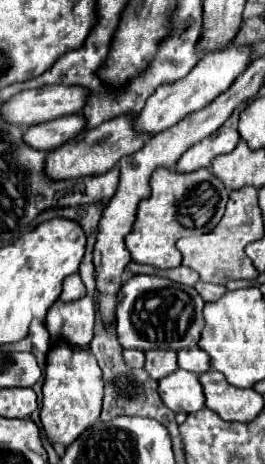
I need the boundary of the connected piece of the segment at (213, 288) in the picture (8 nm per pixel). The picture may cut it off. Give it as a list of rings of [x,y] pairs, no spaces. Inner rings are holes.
[[[198,281],[194,285],[194,289],[200,293],[200,297],[204,301],[216,301],[220,299],[220,295],[226,291],[226,287],[220,287],[220,285],[212,285],[212,283],[204,283],[204,281]]]

